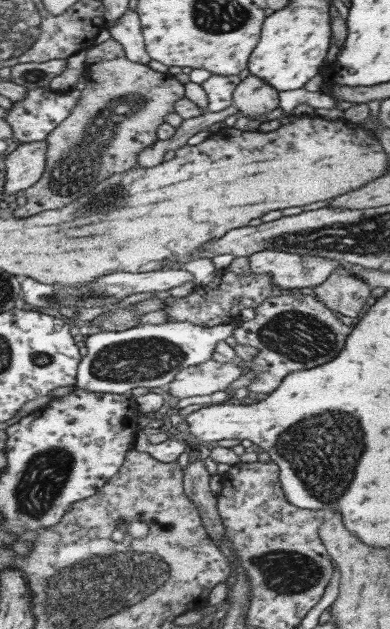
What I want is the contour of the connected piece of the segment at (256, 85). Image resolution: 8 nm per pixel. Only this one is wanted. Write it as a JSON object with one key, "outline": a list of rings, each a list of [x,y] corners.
{"outline":[[[248,75],[237,83],[233,90],[232,106],[237,108],[240,116],[257,119],[261,114],[277,108],[277,90],[255,76]]]}

